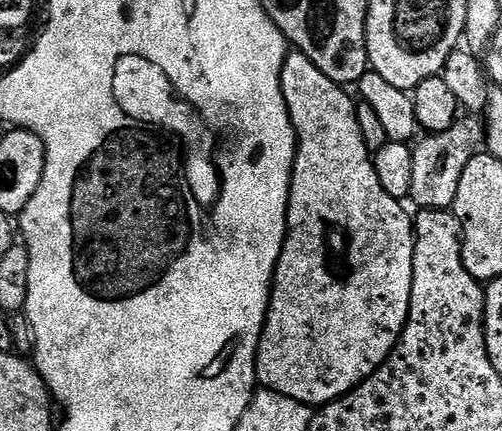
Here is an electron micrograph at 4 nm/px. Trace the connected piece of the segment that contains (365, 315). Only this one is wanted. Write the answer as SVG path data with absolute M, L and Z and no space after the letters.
M292 50L281 69L281 89L285 97L285 105L289 109L289 117L295 130L295 168L291 174L291 196L287 199L287 240L283 242L283 252L275 266L275 279L271 283L271 300L267 306L267 320L261 333L259 352L255 358L255 378L266 390L276 391L285 397L293 397L293 401L301 401L318 409L342 395L347 395L354 387L369 378L377 368L391 356L395 344L399 342L399 334L407 323L407 314L411 308L411 290L413 289L413 253L415 252L415 228L412 216L407 216L404 204L400 200L389 197L385 189L381 189L381 181L377 181L377 169L372 152L368 151L361 137L361 125L357 125L355 112L356 100L346 95L344 88L334 83L309 57Z

